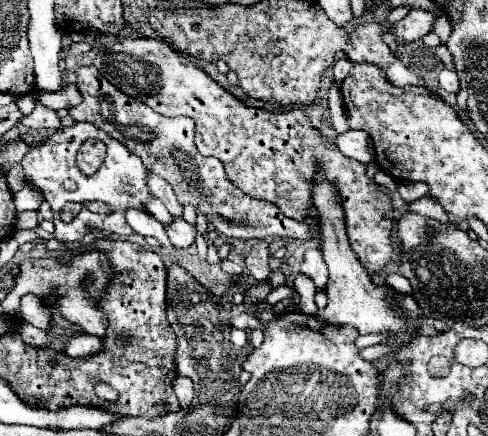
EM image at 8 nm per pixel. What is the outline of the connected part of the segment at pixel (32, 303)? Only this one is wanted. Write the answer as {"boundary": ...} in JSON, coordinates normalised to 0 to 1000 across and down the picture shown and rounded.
{"boundary":[[[51,674],[47,679],[47,734],[76,748],[76,752],[100,752],[100,716],[88,697],[84,683],[72,674]]]}

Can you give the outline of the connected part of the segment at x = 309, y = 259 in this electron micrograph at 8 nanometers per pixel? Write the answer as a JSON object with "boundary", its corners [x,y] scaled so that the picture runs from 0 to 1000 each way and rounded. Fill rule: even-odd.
{"boundary":[[[637,569],[625,578],[621,606],[617,606],[617,628],[633,633],[641,642],[641,651],[650,656],[650,665],[666,665],[670,656],[670,606],[662,601],[662,587],[650,569]]]}

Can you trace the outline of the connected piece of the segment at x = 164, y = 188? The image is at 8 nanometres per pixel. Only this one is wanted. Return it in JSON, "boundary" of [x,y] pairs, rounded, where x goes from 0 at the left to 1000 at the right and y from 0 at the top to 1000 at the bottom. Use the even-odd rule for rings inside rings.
{"boundary":[[[309,399],[309,408],[305,408],[305,427],[309,427],[309,440],[338,468],[338,477],[342,477],[355,495],[363,495],[363,500],[375,495],[375,472],[367,472],[367,459],[359,454],[350,427],[346,427],[334,408]]]}

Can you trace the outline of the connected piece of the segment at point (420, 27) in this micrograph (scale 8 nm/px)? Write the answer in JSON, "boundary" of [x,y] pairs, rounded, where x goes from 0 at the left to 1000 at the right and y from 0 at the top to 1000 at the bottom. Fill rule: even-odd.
{"boundary":[[[850,18],[805,60],[805,73],[809,73],[809,83],[826,87],[830,96],[846,96],[846,92],[863,92],[871,78],[879,78],[887,69],[887,55],[891,55],[891,37],[883,28]]]}

